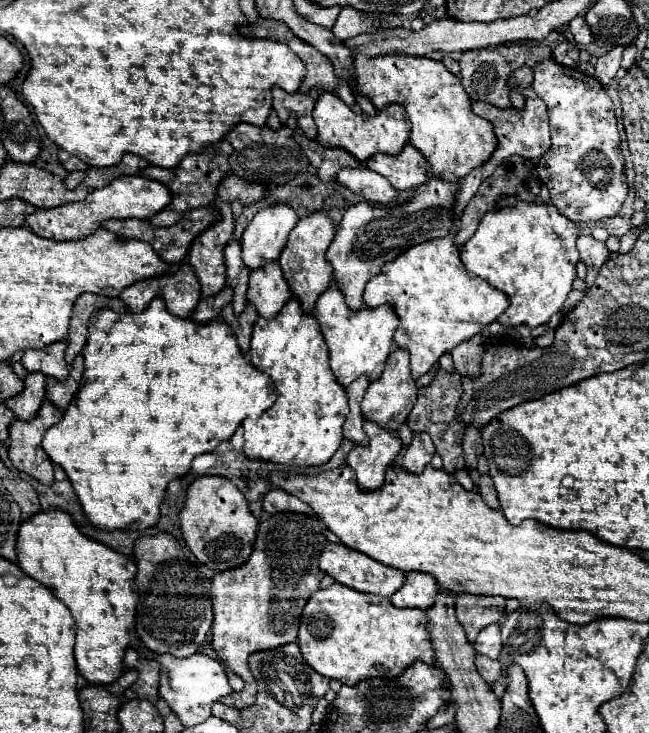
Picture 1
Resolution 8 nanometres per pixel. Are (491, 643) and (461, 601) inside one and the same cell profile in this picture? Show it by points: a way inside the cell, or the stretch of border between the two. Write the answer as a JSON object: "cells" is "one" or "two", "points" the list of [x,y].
{"cells":"two","points":[[473,644],[475,642],[476,636],[481,632],[481,629],[484,629],[485,627],[487,627],[487,625],[493,623],[501,623]]}

